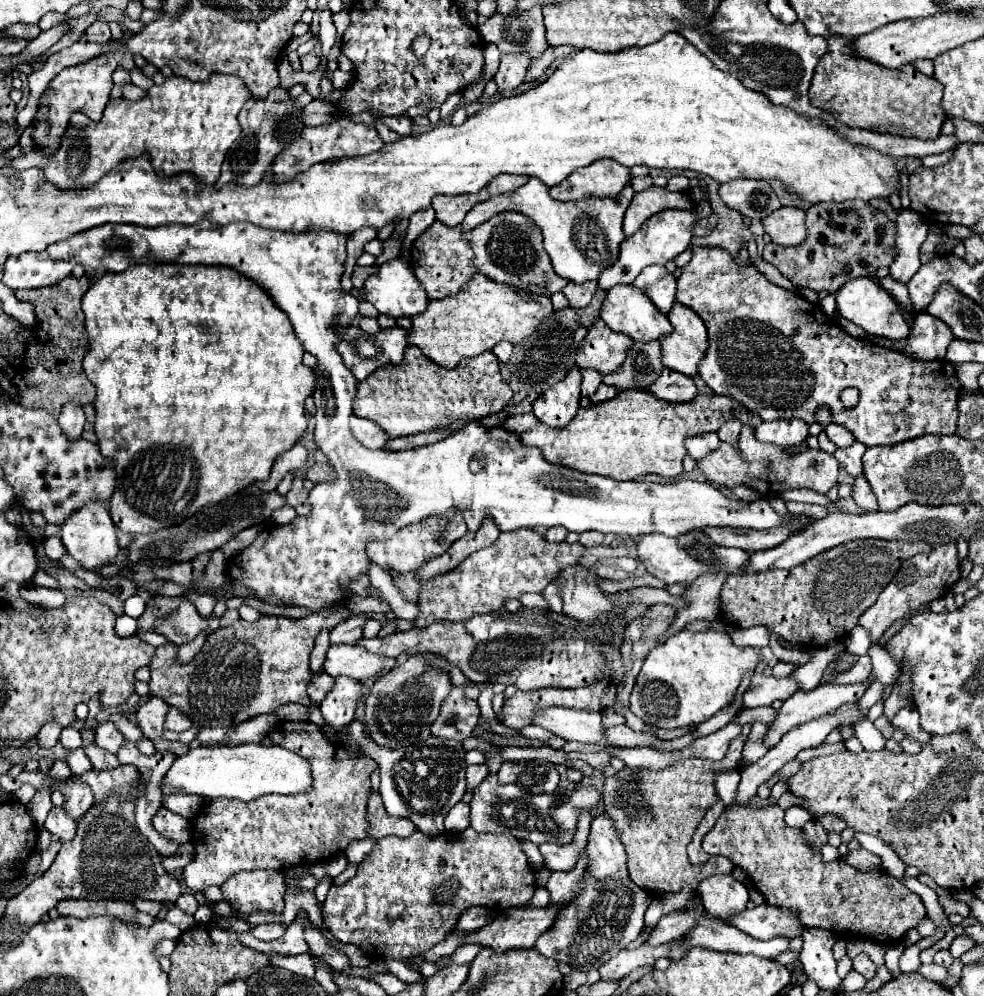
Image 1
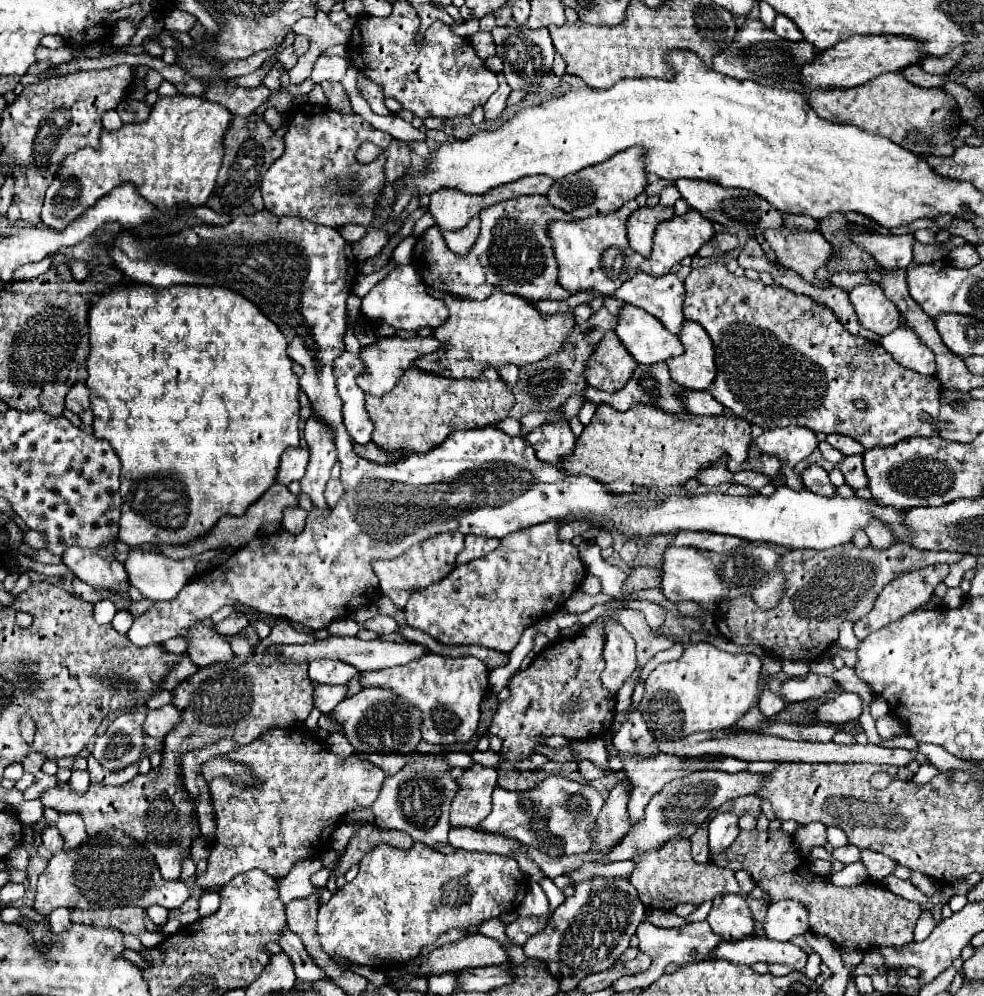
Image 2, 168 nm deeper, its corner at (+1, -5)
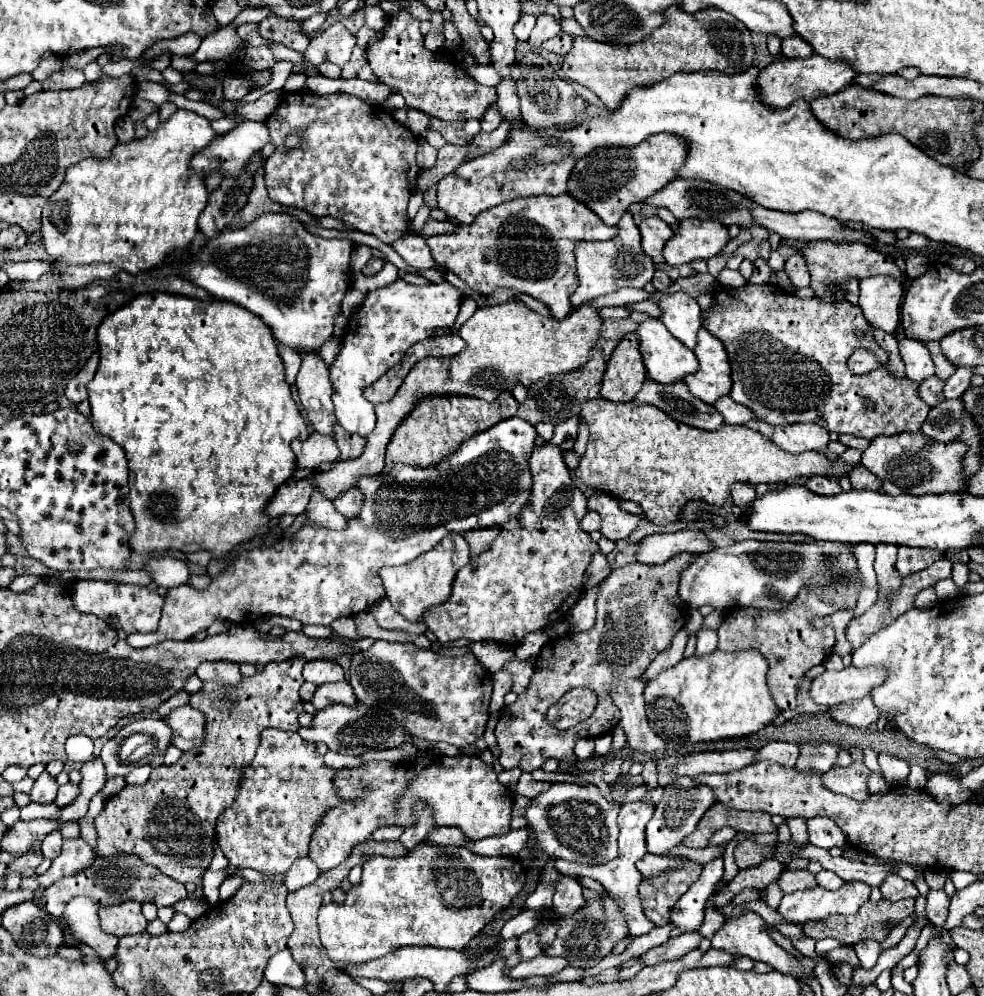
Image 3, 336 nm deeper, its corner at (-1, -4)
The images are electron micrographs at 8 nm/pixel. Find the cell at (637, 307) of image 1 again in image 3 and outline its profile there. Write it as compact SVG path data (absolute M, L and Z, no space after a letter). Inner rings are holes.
M646 320L638 326L640 352L648 378L658 384L676 384L696 374L698 360L690 348L676 340L660 320Z

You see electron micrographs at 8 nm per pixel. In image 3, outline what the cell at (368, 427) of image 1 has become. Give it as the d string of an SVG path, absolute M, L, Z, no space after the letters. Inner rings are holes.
M398 278L396 282L366 294L362 306L350 316L350 328L344 336L342 350L330 368L330 382L334 386L334 412L344 430L350 434L360 434L362 438L374 430L374 404L362 396L366 384L374 384L380 376L384 376L384 372L400 364L408 348L432 336L436 328L452 328L460 302L462 292L448 282L412 286Z

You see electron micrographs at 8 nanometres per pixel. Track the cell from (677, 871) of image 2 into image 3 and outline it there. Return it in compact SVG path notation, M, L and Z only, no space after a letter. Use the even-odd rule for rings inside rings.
M686 862L680 870L662 872L656 878L644 878L640 884L640 900L644 914L656 924L666 926L670 918L670 906L698 880L702 864Z

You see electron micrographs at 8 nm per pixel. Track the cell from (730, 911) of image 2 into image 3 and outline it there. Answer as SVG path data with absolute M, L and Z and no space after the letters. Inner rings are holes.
M746 912L738 918L728 918L726 924L712 936L712 948L722 950L722 952L732 952L734 956L746 956L756 962L766 962L774 970L778 970L782 974L790 974L794 978L806 978L806 976L816 978L816 974L814 974L816 962L808 956L794 956L788 950L784 950L782 946L778 946L766 932L766 922L756 912Z

